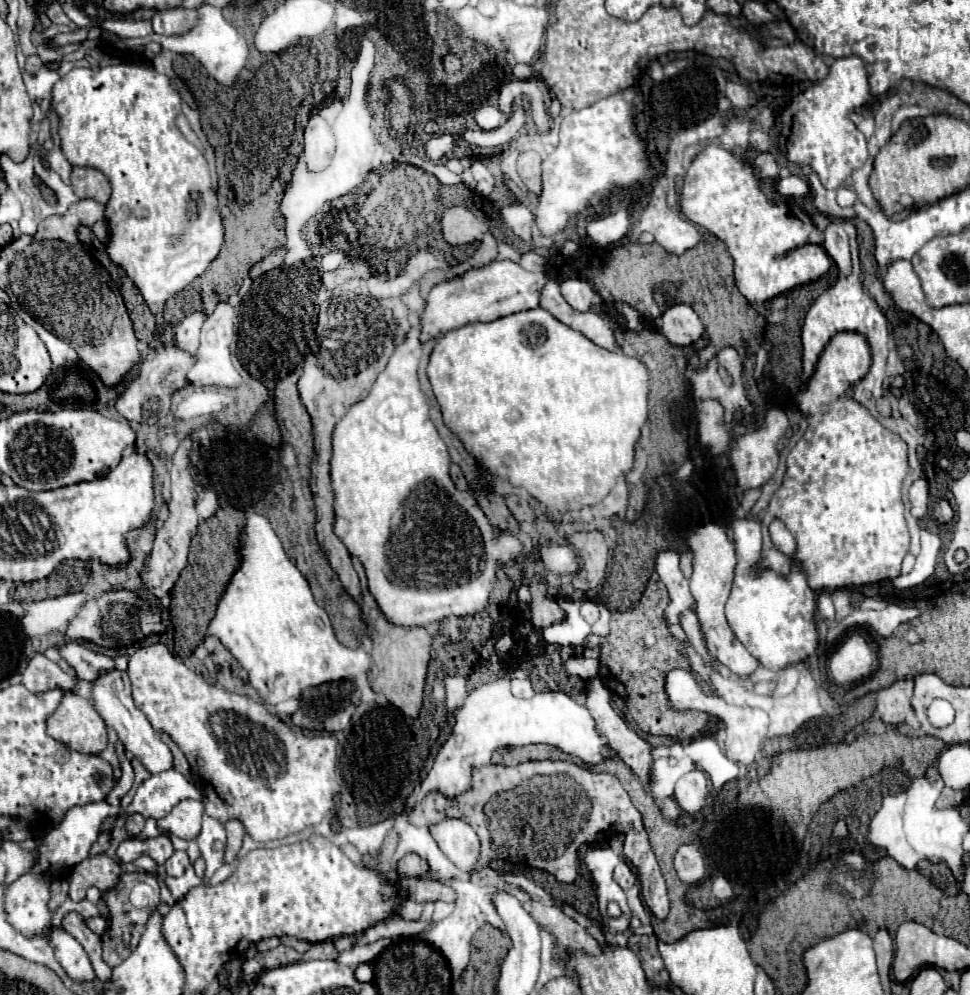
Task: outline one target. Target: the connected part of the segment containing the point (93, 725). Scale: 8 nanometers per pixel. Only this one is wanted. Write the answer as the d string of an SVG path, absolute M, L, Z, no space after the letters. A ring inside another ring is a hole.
M72 692L64 694L58 710L48 720L48 734L82 754L100 754L108 744L106 724L100 714L88 700Z

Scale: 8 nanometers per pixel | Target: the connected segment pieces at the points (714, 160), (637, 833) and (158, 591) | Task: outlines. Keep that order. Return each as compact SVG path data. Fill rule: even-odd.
M708 146L688 168L680 194L680 206L682 214L690 222L704 226L726 242L734 258L736 286L760 312L764 312L764 302L774 298L774 290L770 290L770 266L774 266L778 258L790 254L790 250L798 250L798 246L804 246L808 242L808 234L814 230L814 224L806 212L802 212L800 208L786 208L786 204L772 204L760 190L760 178L756 176L754 168L718 146Z
M562 760L524 762L512 768L482 766L480 770L474 772L472 788L466 794L462 794L458 800L452 802L440 794L430 794L426 796L426 802L414 806L408 814L408 820L416 826L426 826L426 824L432 826L442 818L464 820L476 830L482 842L482 856L478 860L476 874L486 874L488 864L498 858L510 862L522 860L532 868L550 872L552 876L556 876L558 882L564 884L572 884L576 880L578 846L592 844L616 832L624 832L626 838L623 854L637 869L641 894L646 900L645 905L656 918L668 916L670 901L666 882L651 849L646 830L642 826L642 816L634 808L628 792L612 774L594 774L586 768L580 768L574 762L562 762ZM588 796L590 796L590 812L588 812ZM646 856L648 856L648 864L644 864Z
M186 438L180 444L180 448L176 450L176 454L172 456L172 466L170 466L170 492L172 492L172 498L168 502L168 518L162 522L162 526L158 526L156 536L154 536L152 552L150 552L148 560L144 562L144 568L140 570L142 586L146 588L148 594L152 594L156 598L168 596L168 592L176 584L180 570L188 562L188 546L190 546L190 540L192 540L192 536L196 534L196 528L198 528L198 514L194 510L196 492L194 492L194 484L192 484L192 478L190 478L190 472L188 472L190 446L192 446L192 442Z

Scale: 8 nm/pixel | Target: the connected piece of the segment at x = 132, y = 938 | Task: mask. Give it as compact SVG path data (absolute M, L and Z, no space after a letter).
M122 872L122 878L118 878L118 884L106 890L102 896L110 910L110 928L106 928L106 932L102 934L102 960L110 968L114 968L122 964L122 960L136 948L152 910L160 904L160 886L158 886L156 874Z

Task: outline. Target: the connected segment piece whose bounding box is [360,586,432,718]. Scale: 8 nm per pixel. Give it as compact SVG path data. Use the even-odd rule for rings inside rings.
M362 586L362 610L366 612L366 626L370 632L370 638L374 642L372 648L372 670L370 670L370 686L376 694L384 694L396 708L400 708L406 716L416 718L422 708L422 690L424 690L424 678L426 678L426 666L430 660L430 642L426 628L402 628L392 626L386 622L384 614L380 612L376 600L370 596L368 588Z

